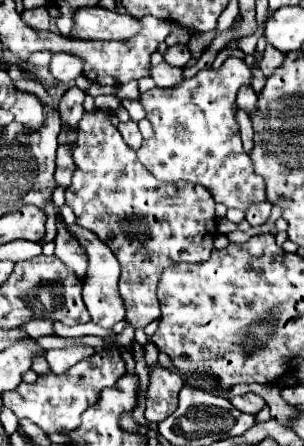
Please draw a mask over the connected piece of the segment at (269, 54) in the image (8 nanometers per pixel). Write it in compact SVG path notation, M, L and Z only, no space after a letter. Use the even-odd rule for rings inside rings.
M267 45L267 47L265 47L265 51L263 51L263 55L261 55L261 63L259 63L261 71L265 73L265 77L273 75L273 71L279 69L279 65L283 63L283 57L285 57L285 55L279 53L279 49L275 49L273 45Z

